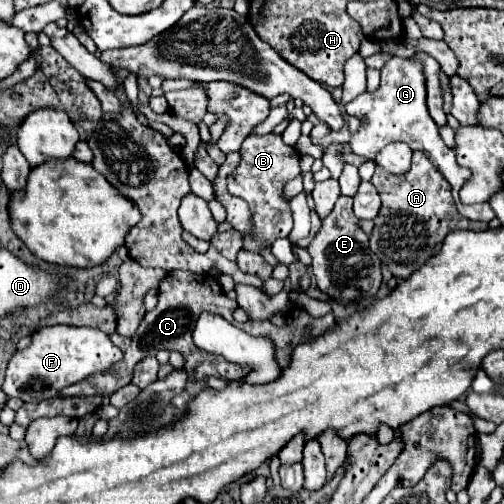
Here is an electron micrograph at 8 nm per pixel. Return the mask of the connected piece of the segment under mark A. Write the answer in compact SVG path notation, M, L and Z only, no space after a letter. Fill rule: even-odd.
M422 153L412 155L412 165L406 175L390 175L386 169L376 167L372 185L382 197L382 209L374 219L374 231L370 237L370 249L388 265L392 275L402 281L412 271L426 263L440 249L444 237L454 229L488 229L488 223L470 221L456 211L452 201L450 183Z

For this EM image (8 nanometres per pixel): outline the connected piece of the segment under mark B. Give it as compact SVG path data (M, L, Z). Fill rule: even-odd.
M250 135L242 143L242 161L228 175L228 193L248 203L252 211L254 229L252 235L244 235L244 249L260 253L264 245L274 243L280 237L288 237L292 231L292 211L288 201L282 197L282 187L300 175L300 155L294 147L284 145L280 135Z

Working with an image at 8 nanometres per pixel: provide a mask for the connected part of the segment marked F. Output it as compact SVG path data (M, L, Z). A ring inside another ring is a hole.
M70 325L42 327L32 333L30 345L16 351L16 355L10 359L2 391L8 397L22 399L24 403L38 403L42 399L58 397L64 387L74 385L92 373L106 371L118 361L122 361L122 351L100 329Z

